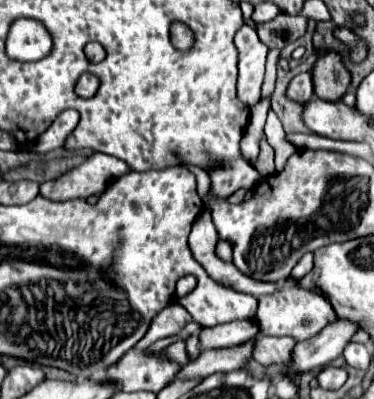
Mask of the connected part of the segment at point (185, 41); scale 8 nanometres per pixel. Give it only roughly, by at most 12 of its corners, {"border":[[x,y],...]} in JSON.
{"border":[[180,21],[170,25],[172,45],[188,51],[194,45],[193,32]]}

